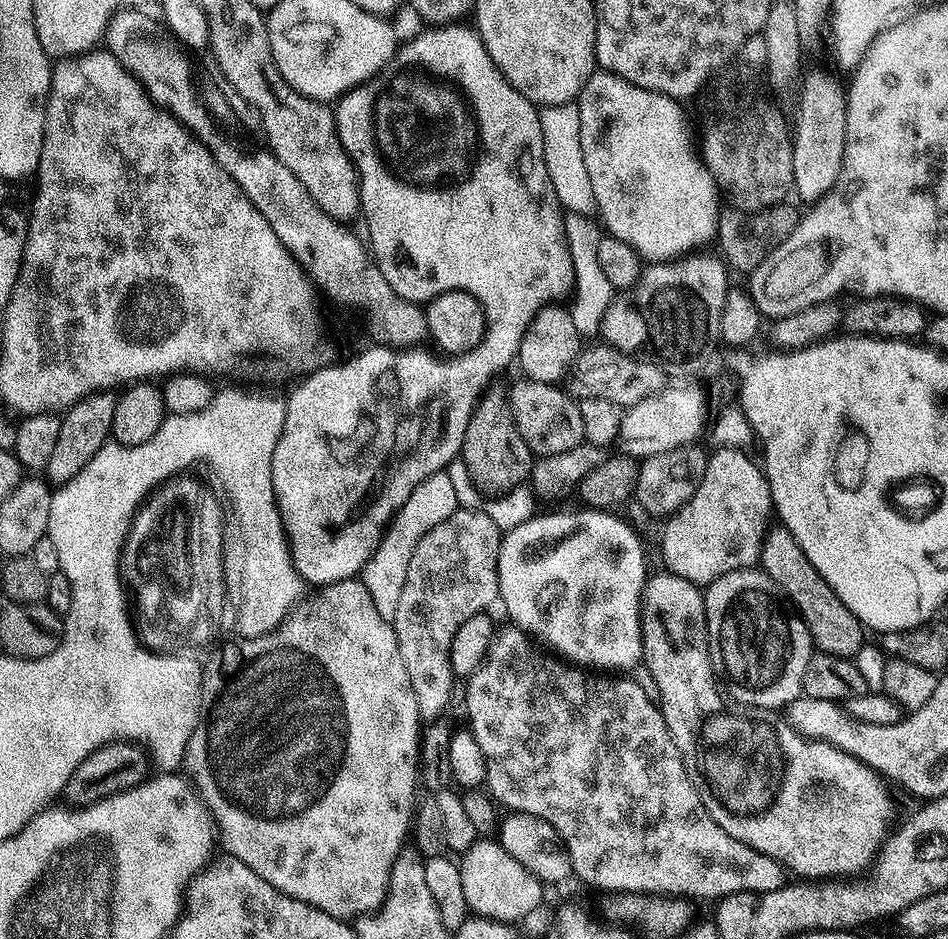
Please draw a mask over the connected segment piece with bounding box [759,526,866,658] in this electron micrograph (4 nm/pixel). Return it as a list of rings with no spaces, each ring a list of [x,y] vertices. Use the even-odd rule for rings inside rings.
[[[782,526],[769,527],[764,533],[764,549],[760,551],[759,567],[770,578],[774,578],[774,582],[778,582],[791,607],[806,622],[813,645],[819,651],[831,656],[856,658],[864,644],[866,629],[860,619],[848,609],[846,602],[842,602],[842,598],[838,598],[838,594],[830,590],[830,582],[826,582],[826,578],[822,578],[818,570],[814,570],[802,546],[794,542],[794,534],[790,534]]]

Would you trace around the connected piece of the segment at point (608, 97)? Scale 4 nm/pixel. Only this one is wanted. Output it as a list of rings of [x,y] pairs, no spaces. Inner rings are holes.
[[[597,70],[584,84],[576,99],[577,106],[582,159],[593,187],[597,215],[609,235],[630,245],[647,263],[677,260],[715,239],[719,188],[699,158],[679,101],[634,86],[612,72]]]

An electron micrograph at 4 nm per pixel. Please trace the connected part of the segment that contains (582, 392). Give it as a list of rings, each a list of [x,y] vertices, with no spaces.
[[[603,342],[597,344],[597,348],[585,347],[576,357],[576,363],[572,365],[571,391],[580,400],[606,398],[606,402],[614,402],[619,408],[627,410],[642,402],[642,398],[650,398],[666,387],[666,373],[659,364],[636,354],[620,352]]]

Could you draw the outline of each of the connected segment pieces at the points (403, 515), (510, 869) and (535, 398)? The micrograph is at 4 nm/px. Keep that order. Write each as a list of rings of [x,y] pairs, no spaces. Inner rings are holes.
[[[404,504],[396,511],[392,517],[392,523],[388,525],[384,539],[376,548],[376,553],[368,560],[366,575],[371,580],[377,580],[380,583],[380,589],[376,591],[374,606],[384,617],[391,617],[394,610],[398,610],[398,597],[402,595],[402,586],[406,582],[406,570],[410,566],[410,558],[414,558],[414,546],[422,542],[422,538],[438,522],[446,522],[450,514],[458,510],[452,504]]]
[[[477,838],[459,857],[462,874],[462,890],[466,893],[466,906],[469,913],[485,920],[517,922],[524,920],[540,904],[546,892],[526,866],[521,866],[506,854],[504,847],[492,838]]]
[[[520,378],[512,389],[507,389],[508,405],[512,408],[516,428],[522,434],[528,449],[537,457],[562,454],[562,450],[574,450],[574,446],[584,440],[580,405],[562,389],[555,384],[534,382],[527,378]]]

